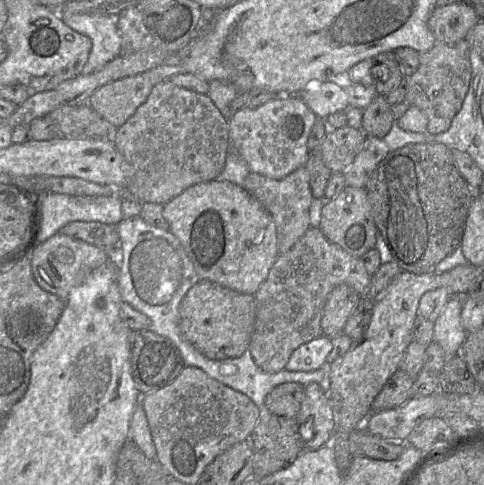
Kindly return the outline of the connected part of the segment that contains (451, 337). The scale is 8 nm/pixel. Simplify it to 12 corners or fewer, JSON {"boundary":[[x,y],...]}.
{"boundary":[[451,295],[434,323],[434,340],[448,357],[458,354],[467,333],[463,299]]}

